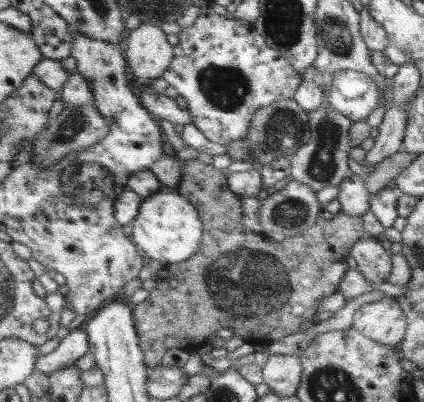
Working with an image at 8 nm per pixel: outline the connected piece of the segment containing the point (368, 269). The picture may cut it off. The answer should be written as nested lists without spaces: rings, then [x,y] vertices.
[[[364,237],[362,240],[358,240],[352,247],[351,256],[357,262],[357,269],[364,275],[364,278],[369,283],[376,283],[379,285],[382,282],[386,282],[390,273],[392,273],[392,254],[383,246],[381,238]]]

